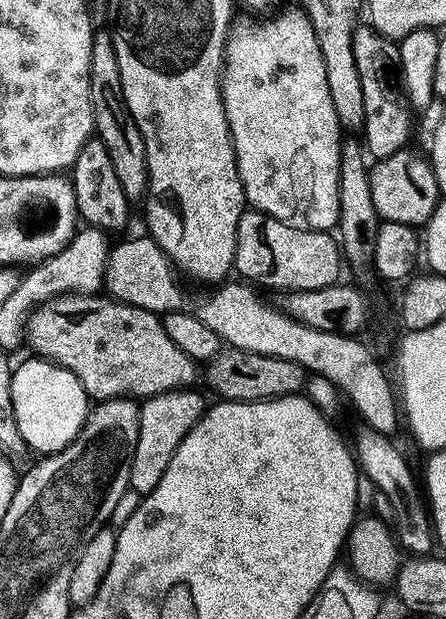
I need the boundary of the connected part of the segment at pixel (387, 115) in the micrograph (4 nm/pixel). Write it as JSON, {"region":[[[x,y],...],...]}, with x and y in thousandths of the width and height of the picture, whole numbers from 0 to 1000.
{"region":[[[800,42],[789,66],[803,126],[812,126],[812,233],[827,254],[854,258],[908,237],[924,220],[928,176],[906,150],[906,132],[897,128],[897,79],[890,66],[870,65],[832,42]]]}

